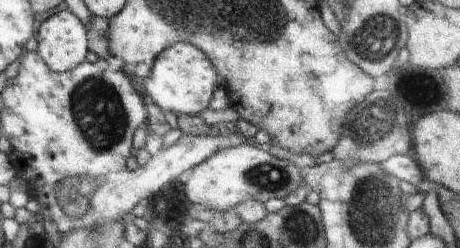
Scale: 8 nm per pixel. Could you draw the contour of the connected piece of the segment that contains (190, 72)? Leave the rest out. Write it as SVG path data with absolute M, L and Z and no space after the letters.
M177 42L168 47L153 63L145 81L145 89L153 103L159 105L162 111L173 111L177 115L194 116L207 109L213 91L217 89L216 66L204 51L187 42Z

